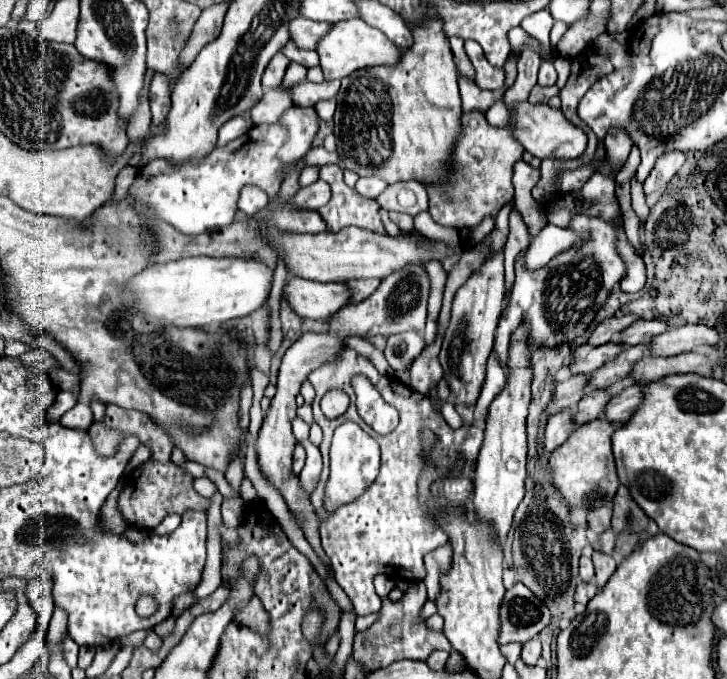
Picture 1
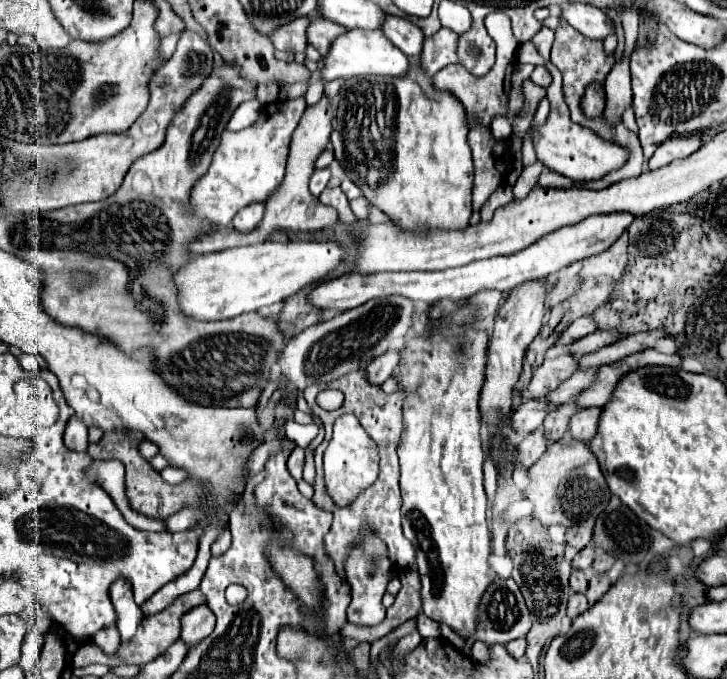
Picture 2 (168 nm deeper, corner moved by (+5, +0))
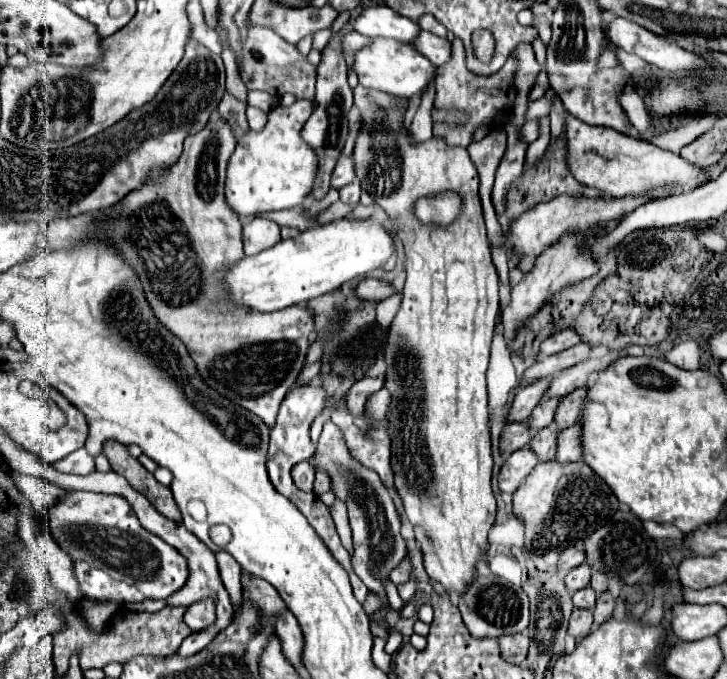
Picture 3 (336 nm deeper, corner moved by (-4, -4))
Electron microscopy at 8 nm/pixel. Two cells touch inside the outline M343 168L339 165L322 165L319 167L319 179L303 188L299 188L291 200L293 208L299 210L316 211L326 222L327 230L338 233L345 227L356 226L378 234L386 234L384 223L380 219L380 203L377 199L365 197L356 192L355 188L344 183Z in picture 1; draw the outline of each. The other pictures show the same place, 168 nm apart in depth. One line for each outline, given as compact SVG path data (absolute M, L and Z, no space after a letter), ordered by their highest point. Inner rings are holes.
M325 164L319 167L320 180L328 183L331 188L330 201L319 209L319 214L326 222L327 230L338 233L338 231L345 229L345 227L356 226L378 234L386 234L384 223L382 219L380 219L381 217L378 212L381 208L380 203L378 203L377 199L360 195L360 193L356 192L355 188L346 185L346 183L344 183L343 168L344 167L336 164Z
M319 178L315 183L299 188L290 204L292 204L293 208L299 210L319 212L322 206L328 204L330 198L331 188L328 183L325 183Z

